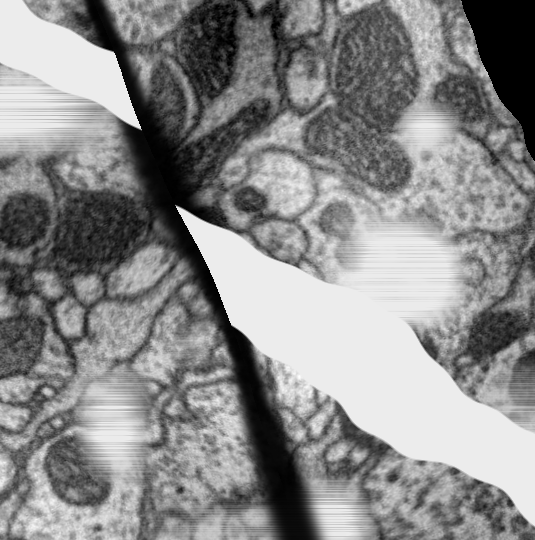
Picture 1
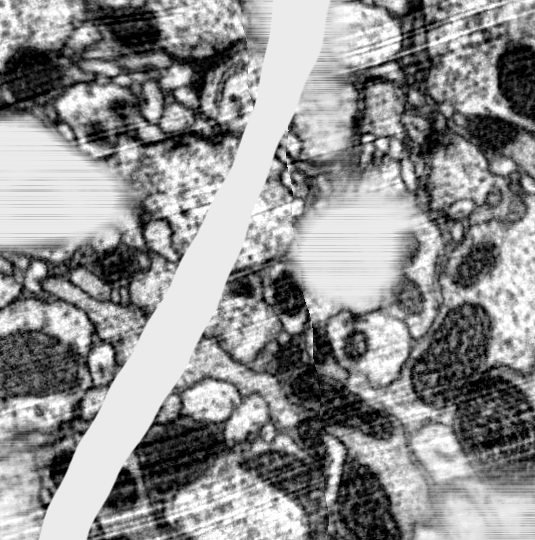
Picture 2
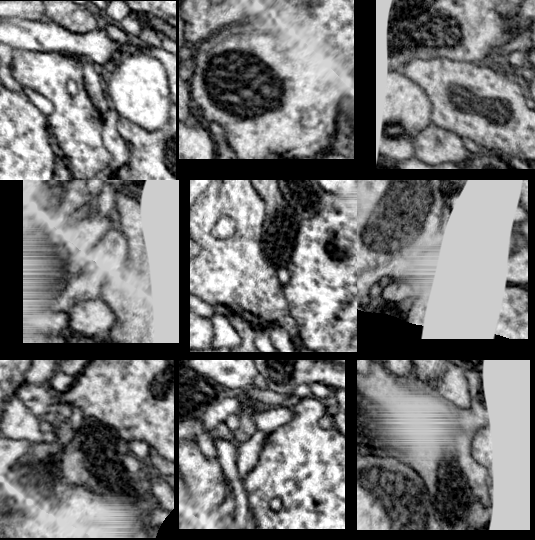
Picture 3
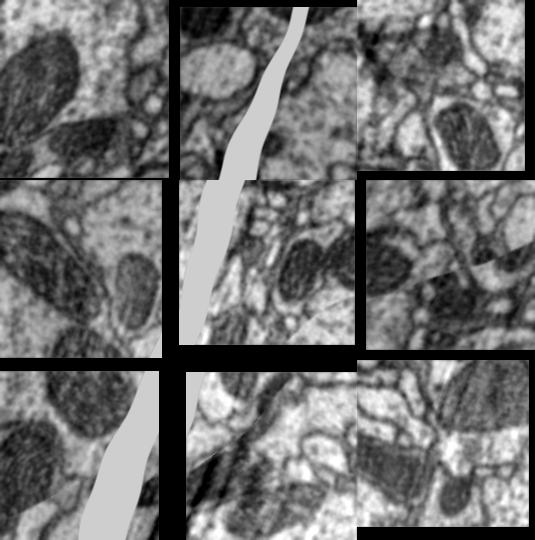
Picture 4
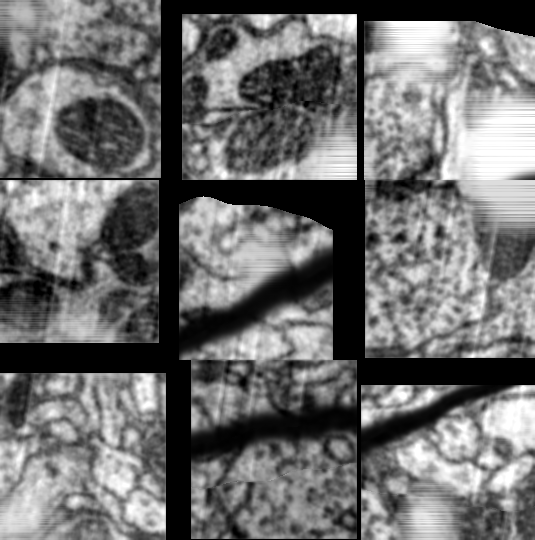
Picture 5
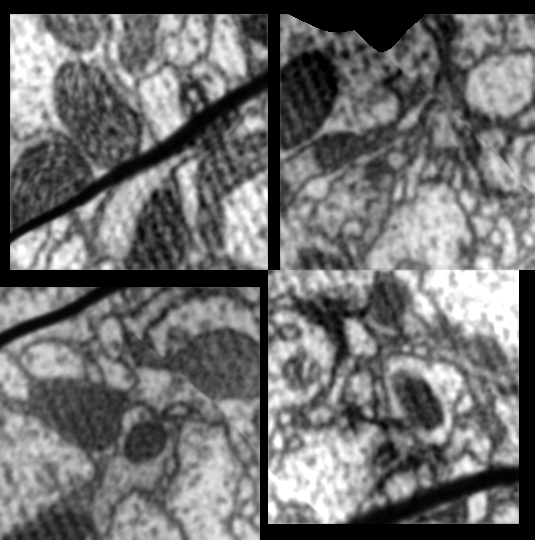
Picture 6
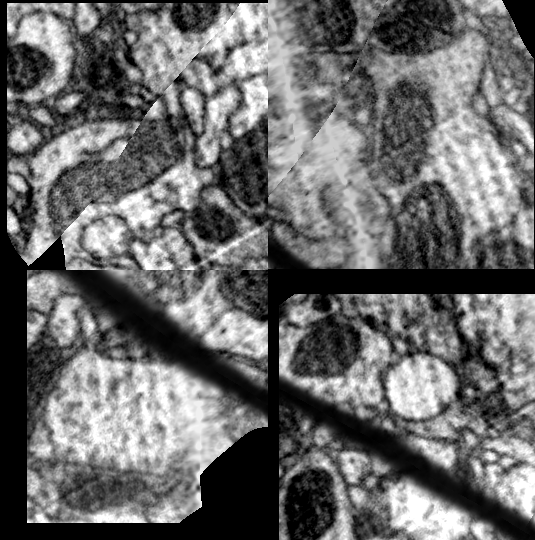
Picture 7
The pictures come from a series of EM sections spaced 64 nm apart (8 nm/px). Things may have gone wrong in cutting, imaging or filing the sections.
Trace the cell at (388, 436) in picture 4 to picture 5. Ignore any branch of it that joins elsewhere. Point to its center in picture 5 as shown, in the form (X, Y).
(144, 383)

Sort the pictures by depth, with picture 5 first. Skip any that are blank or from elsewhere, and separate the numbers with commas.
5, 3, 1, 2, 6, 7, 4

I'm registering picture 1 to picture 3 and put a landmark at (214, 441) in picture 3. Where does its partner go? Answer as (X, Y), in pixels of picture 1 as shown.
(192, 335)

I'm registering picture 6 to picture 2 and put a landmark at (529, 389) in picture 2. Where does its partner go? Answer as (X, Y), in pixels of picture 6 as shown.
(17, 144)

